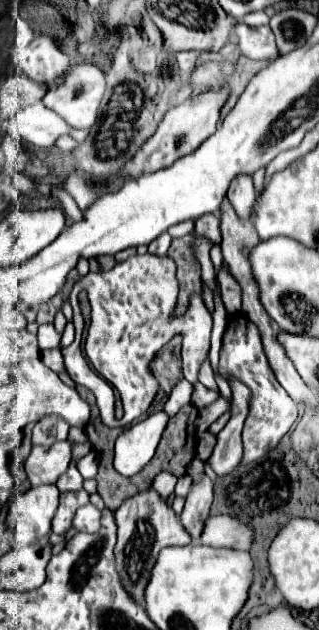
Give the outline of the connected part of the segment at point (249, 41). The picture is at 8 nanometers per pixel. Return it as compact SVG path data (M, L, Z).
M237 22L233 30L237 34L243 56L251 60L275 60L279 56L279 50L269 26L249 28L247 24Z

